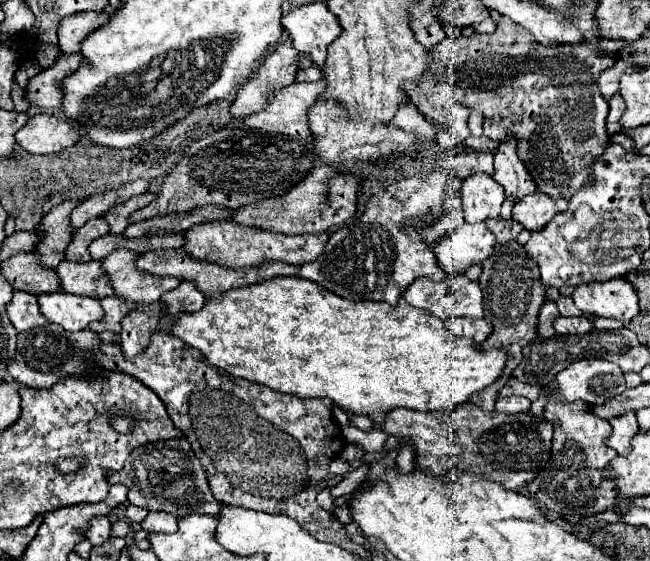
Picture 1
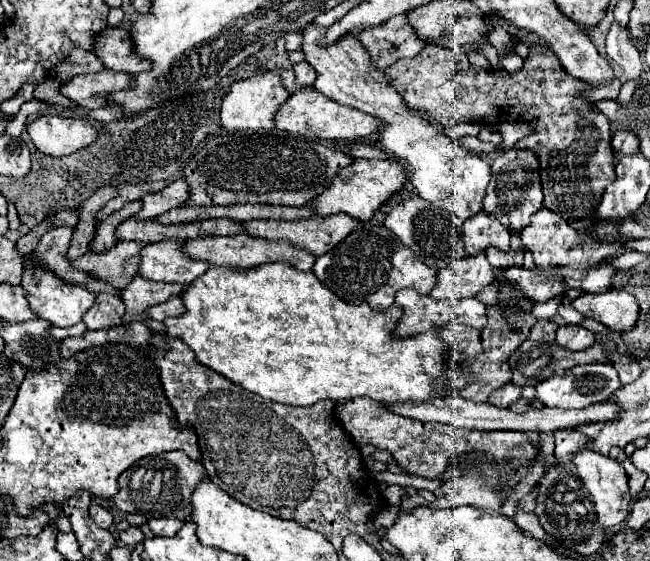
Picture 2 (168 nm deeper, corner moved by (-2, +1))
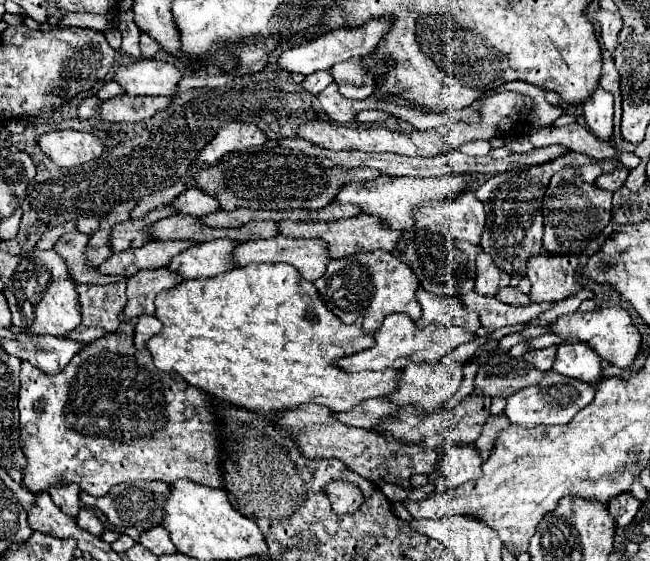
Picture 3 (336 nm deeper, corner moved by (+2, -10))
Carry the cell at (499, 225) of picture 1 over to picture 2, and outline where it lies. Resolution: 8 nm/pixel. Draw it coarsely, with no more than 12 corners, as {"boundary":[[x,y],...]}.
{"boundary":[[489,248],[487,260],[495,270],[525,264],[523,252],[497,252]]}

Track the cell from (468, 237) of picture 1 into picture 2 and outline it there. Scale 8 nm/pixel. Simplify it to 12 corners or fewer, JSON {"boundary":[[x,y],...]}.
{"boundary":[[485,254],[437,272],[433,300],[473,298],[493,282]]}

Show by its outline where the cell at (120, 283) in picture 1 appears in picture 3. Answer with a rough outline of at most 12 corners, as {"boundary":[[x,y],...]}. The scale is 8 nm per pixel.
{"boundary":[[235,241],[193,245],[167,269],[183,281],[233,269]]}

